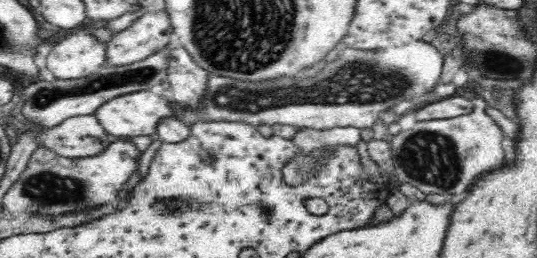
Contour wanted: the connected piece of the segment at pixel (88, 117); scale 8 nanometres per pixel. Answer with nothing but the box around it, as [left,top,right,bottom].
[42,114,117,159]

